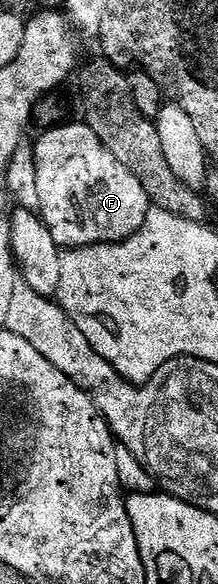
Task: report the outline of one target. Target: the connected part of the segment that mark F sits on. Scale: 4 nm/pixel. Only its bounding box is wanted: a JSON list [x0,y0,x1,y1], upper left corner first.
[33,123,153,251]

